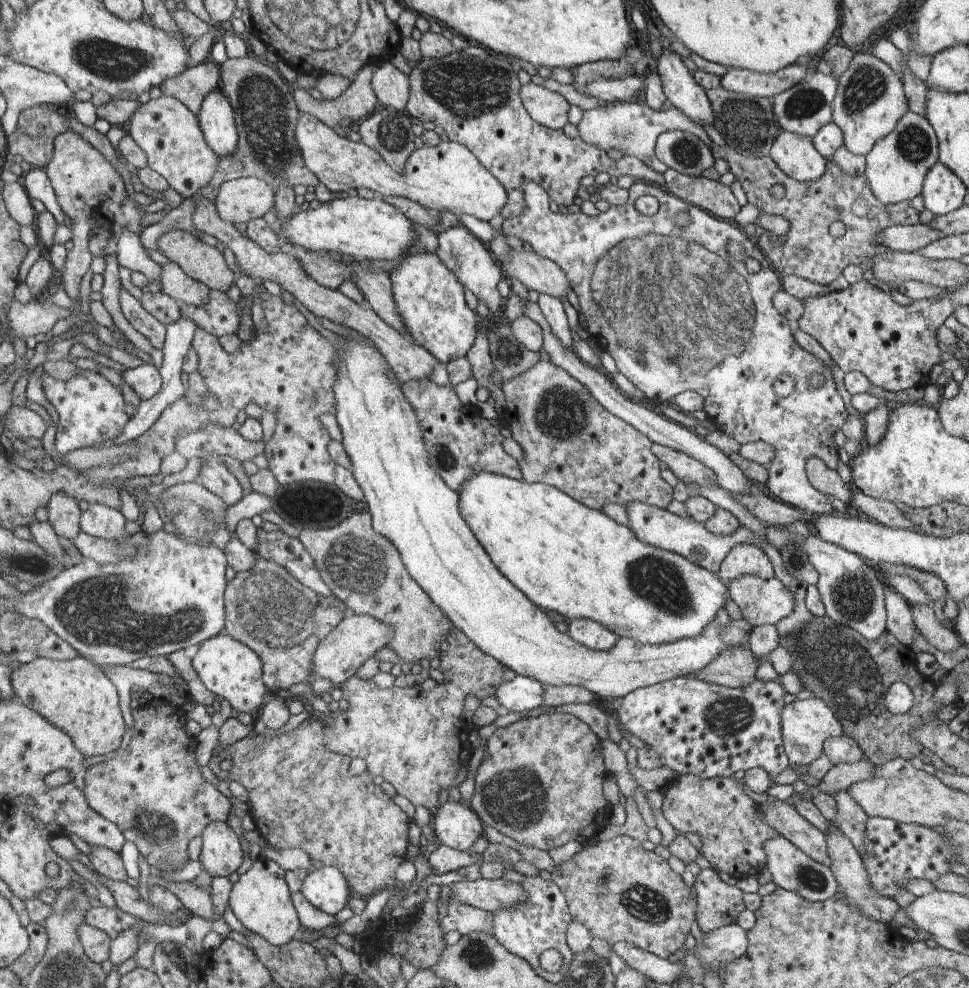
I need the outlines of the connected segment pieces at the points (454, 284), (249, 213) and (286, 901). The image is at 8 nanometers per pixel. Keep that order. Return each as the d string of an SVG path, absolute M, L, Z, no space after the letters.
M407 254L390 272L392 293L400 318L416 345L428 350L439 362L448 363L466 357L478 332L476 314L464 300L462 284L436 254Z
M255 177L224 182L215 198L218 216L231 224L248 224L265 218L276 204L277 193L273 190L270 184Z
M259 858L253 862L252 868L240 875L240 880L233 885L229 907L242 925L245 925L252 933L264 937L269 944L284 946L292 941L294 934L300 928L297 910L290 896L291 891L285 879L285 872L282 870L280 874L272 872L265 858Z

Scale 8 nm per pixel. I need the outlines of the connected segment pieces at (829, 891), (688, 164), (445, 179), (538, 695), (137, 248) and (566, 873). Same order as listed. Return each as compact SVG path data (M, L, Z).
M780 835L772 840L766 840L765 852L768 857L768 863L765 867L772 876L771 881L777 887L794 892L810 902L824 902L839 892L838 882L836 882L831 868L816 862L804 854L802 850L798 850L793 842L788 841L784 836Z
M668 130L658 136L656 157L668 169L680 174L701 177L704 170L714 167L711 149L694 134L682 130Z
M299 112L294 136L306 168L320 183L337 194L367 188L381 197L408 198L418 202L430 213L444 210L458 218L467 214L481 221L490 221L500 214L508 201L505 186L494 178L470 149L456 141L442 141L438 146L424 145L414 150L404 168L396 172L376 150L363 143L352 142L348 137L338 136L332 128L310 114Z
M517 675L514 680L504 682L495 696L502 713L528 712L543 706L545 686L534 678Z
M122 228L122 232L116 232L113 237L116 239L119 266L145 273L150 282L154 279L161 280L161 268L153 263L141 246L140 235Z
M618 836L608 842L600 841L594 846L585 844L568 862L555 866L551 875L552 881L568 898L574 921L584 924L592 937L605 940L609 945L628 942L666 960L671 955L682 954L686 940L690 940L690 933L694 932L694 924L698 924L696 888L692 894L690 884L686 884L686 876L682 876L682 872L678 872L678 868L666 860L666 856L648 852L642 842L630 836Z

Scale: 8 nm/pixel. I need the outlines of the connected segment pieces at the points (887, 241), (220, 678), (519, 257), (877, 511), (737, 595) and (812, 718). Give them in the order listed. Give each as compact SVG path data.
M920 223L918 225L895 225L880 231L882 245L887 250L900 253L915 253L930 242L943 237L942 232L934 228L930 230L930 226Z
M219 634L200 644L192 659L192 667L204 687L220 700L227 700L235 715L245 712L256 716L256 710L266 694L265 682L262 682L263 665L264 662L260 661L253 650L227 634Z
M529 247L524 251L511 250L510 256L502 262L502 270L509 280L520 280L528 291L551 295L558 299L568 294L569 278L558 264L538 256Z
M855 488L850 506L852 509L863 511L874 521L890 526L890 528L910 528L910 530L918 531L917 528L914 528L914 524L906 518L905 513L898 510L892 502L868 497Z
M744 575L727 583L730 599L740 608L741 617L751 627L775 625L788 617L796 608L796 596L778 578L764 580L758 576Z
M820 698L799 699L786 704L782 708L782 737L784 738L785 752L789 756L789 766L798 768L809 766L823 754L824 744L832 737L846 735L841 720L835 718L830 704Z

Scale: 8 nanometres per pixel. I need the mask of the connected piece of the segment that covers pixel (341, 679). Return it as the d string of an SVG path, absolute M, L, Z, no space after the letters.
M349 613L337 628L333 629L329 635L318 644L317 651L314 652L312 668L312 677L309 681L316 679L329 680L333 687L342 686L346 681L352 679L358 668L373 658L379 650L386 647L386 644L392 640L392 626L374 618L363 614L356 615Z

